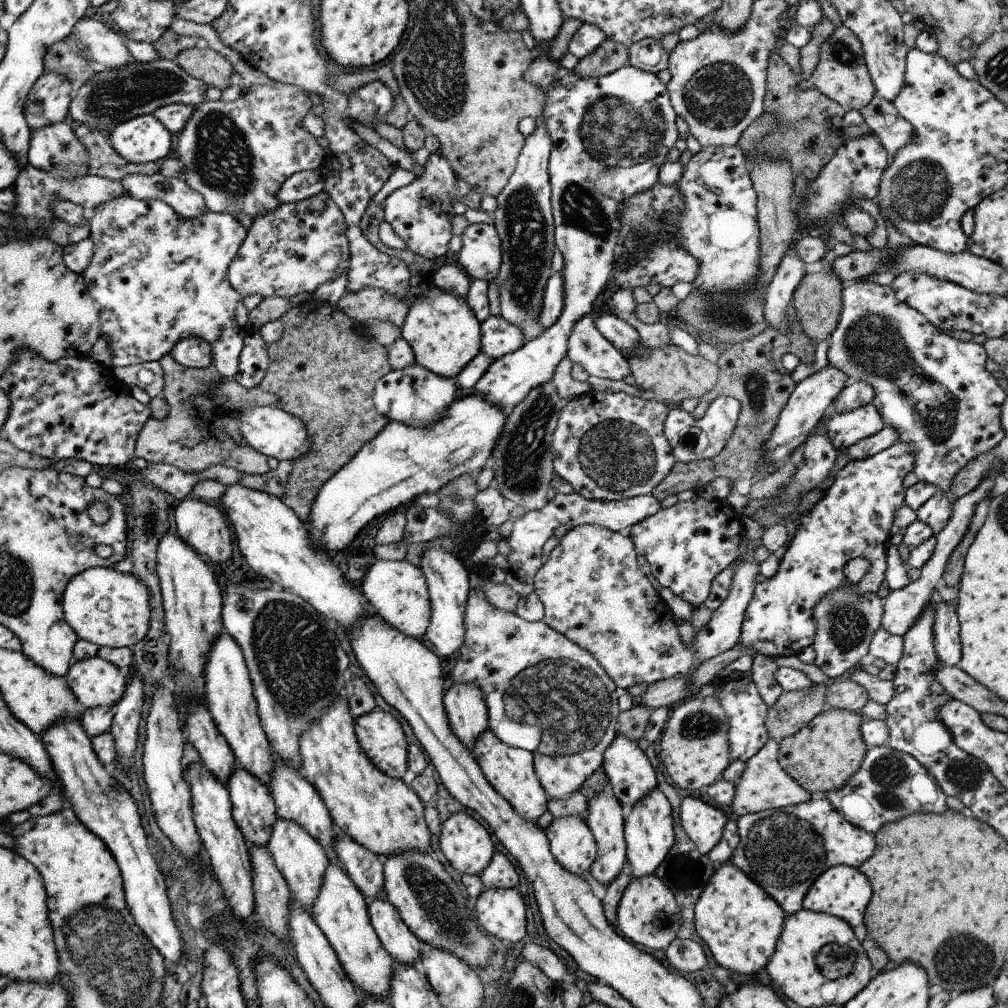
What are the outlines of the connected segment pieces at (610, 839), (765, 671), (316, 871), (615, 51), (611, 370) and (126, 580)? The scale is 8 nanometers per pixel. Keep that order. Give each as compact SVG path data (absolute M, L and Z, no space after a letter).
M603 790L588 799L586 812L585 821L596 839L598 849L596 860L590 871L600 884L608 886L621 874L622 870L628 870L627 846L624 836L626 810L614 793Z
M758 653L753 658L753 665L750 671L751 679L756 683L759 695L768 708L778 700L783 691L775 677L777 668L778 666L773 657Z
M279 819L275 821L267 848L279 871L287 880L292 903L303 905L303 908L312 914L313 904L322 890L323 878L330 863L323 846L306 829L296 824L296 821Z
M607 38L592 54L581 58L573 72L585 79L609 75L628 64L627 50L625 44Z
M583 316L574 325L567 357L573 364L581 364L589 376L624 381L631 374L628 358L601 335L590 316Z
M90 567L71 580L63 596L63 611L68 624L80 639L89 640L99 647L110 648L134 646L148 632L151 619L150 591L148 585L132 573L122 573L113 567Z

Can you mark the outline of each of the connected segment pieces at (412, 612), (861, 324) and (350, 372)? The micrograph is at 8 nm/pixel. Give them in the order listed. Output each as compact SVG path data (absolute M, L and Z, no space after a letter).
M371 560L371 566L359 582L360 592L374 612L390 626L415 639L425 638L431 623L431 600L427 580L419 566L403 561Z
M864 284L860 290L844 290L842 310L834 332L829 336L829 364L841 370L849 382L864 381L874 390L872 400L886 426L898 433L898 442L913 446L913 472L919 481L949 491L955 474L971 460L983 455L1006 436L1000 422L1005 385L985 367L987 352L983 345L958 340L936 328L925 316L900 302L890 285Z
M308 300L307 302L300 303L299 305L292 306L286 313L284 313L280 320L283 321L285 326L283 335L275 342L269 345L269 359L270 364L267 368L264 378L260 381L259 387L266 392L272 392L274 396L278 396L278 404L276 406L292 413L294 416L300 417L307 425L307 431L311 434L311 451L308 452L302 459L293 462L293 471L289 476L284 494L280 497L287 505L293 509L305 523L309 520L309 514L314 499L317 497L318 491L321 490L322 485L333 475L338 472L347 462L352 460L352 457L357 455L357 452L387 425L389 421L383 414L380 414L375 407L374 392L375 384L385 374L388 374L392 368L390 366L388 355L389 351L381 344L376 342L376 339L370 334L363 322L350 318L342 309L332 303L322 302L318 300Z

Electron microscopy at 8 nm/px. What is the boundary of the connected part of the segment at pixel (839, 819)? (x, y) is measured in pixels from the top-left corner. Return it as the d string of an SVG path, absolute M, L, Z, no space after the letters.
M825 796L776 811L742 815L737 829L739 843L730 861L759 884L787 915L803 907L808 889L825 870L836 865L858 869L876 848L875 835L849 823Z

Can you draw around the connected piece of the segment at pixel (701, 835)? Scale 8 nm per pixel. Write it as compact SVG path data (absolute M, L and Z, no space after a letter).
M689 795L682 799L679 815L689 839L703 855L708 855L722 838L728 820L724 812L698 796Z

